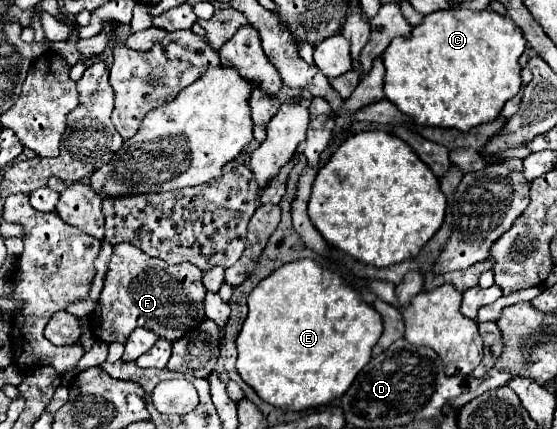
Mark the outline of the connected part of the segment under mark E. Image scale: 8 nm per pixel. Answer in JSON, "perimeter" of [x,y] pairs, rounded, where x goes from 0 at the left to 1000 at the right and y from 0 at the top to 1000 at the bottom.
{"perimeter":[[[537,604],[494,627],[443,692],[447,734],[425,786],[425,865],[461,921],[504,953],[544,958],[601,935],[630,902],[637,874],[662,846],[666,814],[684,781],[684,734],[605,636],[562,604]]]}

